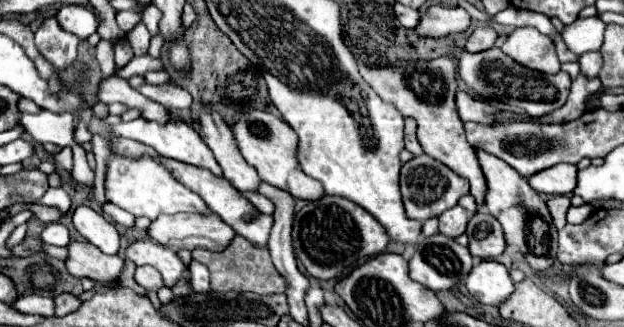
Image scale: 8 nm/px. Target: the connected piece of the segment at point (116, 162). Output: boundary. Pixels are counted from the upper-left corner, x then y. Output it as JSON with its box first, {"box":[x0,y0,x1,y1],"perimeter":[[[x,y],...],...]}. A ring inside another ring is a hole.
{"box":[105,154,211,220],"perimeter":[[[111,154],[105,174],[105,198],[133,216],[147,216],[149,220],[155,220],[159,214],[211,212],[199,194],[185,188],[163,164],[153,160],[149,154],[143,154],[141,158]]]}

